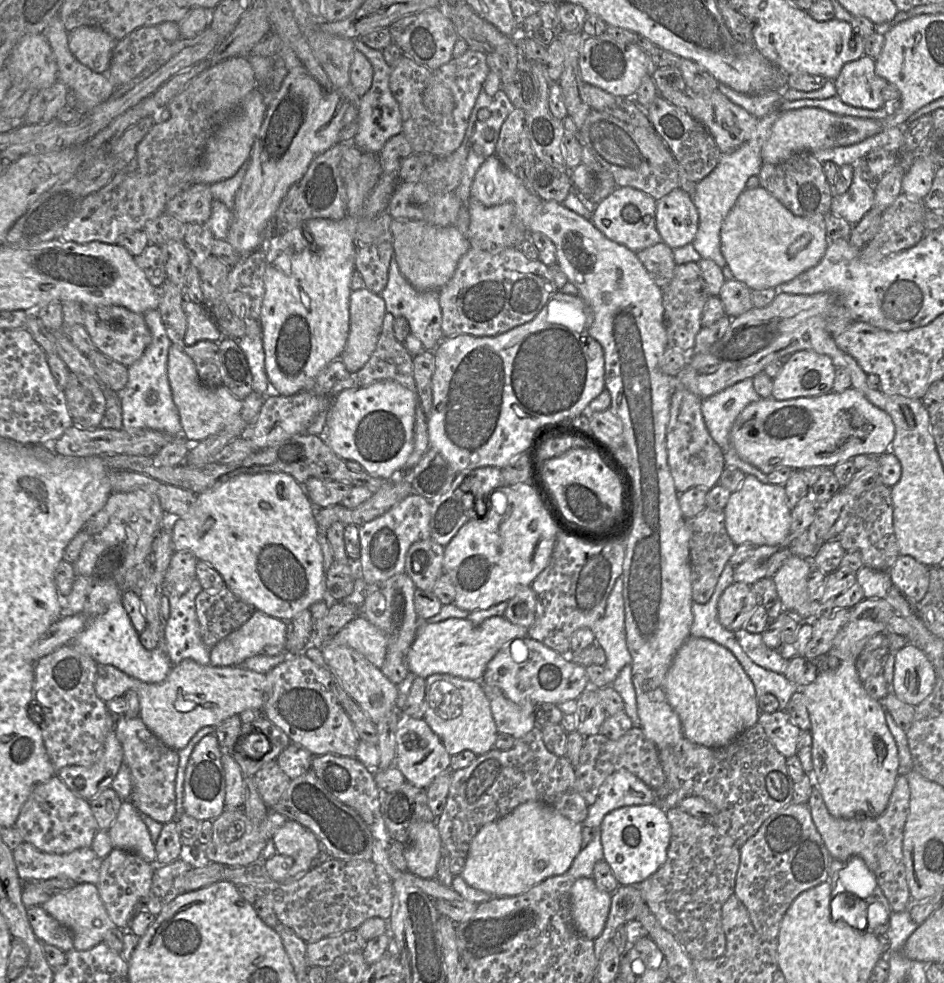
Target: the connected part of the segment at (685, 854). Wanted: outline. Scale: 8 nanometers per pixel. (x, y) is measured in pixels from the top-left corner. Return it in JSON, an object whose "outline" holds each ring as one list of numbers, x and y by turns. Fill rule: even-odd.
{"outline":[[679,807,670,808,666,812,666,815,667,815,668,821,671,825,671,838,670,838,670,844,669,844,668,852,667,852,667,859,666,859,665,863,654,874,652,874,650,877,648,877,647,879,642,881,640,884,630,884,630,885,636,885,640,889,640,891,642,892,643,898,645,900,645,903,647,904,647,906,649,907,651,912,654,914,654,916,657,918,657,920,659,921,661,926,674,935,674,937,677,939,677,941,680,943,680,945,683,947,683,949,687,952,687,954,692,959,712,960,712,959,718,958,724,953,725,947,726,947,726,938,725,938,725,934,724,934,723,927,722,927,722,915,721,915,722,906,727,901,727,899,734,893,735,882,736,882,736,874,737,874,737,870,738,870,739,862,740,862,740,848,735,845,735,843,734,843,734,841,731,837,729,837,727,835,723,835,722,833,720,833,718,831,718,829,713,824,711,824,710,822,708,822,706,820,694,817,691,814,683,811]]}

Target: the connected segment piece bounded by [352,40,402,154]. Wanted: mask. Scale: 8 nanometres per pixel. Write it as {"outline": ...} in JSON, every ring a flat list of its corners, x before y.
{"outline":[[355,40,355,50,362,52,371,63,373,79,368,92,358,98,358,117,356,119,358,133,352,141,362,152,378,154,388,139,402,133,400,107,389,87,391,67,386,63,382,52,366,46,361,40]]}

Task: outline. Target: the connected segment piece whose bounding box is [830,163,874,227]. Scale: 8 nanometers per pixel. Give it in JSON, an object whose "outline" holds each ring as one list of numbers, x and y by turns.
{"outline":[[859,165,854,166,853,179,849,189,841,195,834,195,830,213,849,222,852,227,859,223,874,205,874,185,866,182]]}

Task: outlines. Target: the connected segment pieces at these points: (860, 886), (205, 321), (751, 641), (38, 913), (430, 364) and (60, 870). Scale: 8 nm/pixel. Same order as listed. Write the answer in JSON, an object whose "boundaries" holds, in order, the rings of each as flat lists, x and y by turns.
{"boundaries":[[[851,857,839,873,846,891,854,896,866,899,877,886,874,874,869,870,862,858]],[[185,298,183,310,187,318,185,334,185,343,187,345,193,345,200,340,214,341,219,345,219,339,222,338,222,334,214,318,203,304,195,303]],[[745,628,735,631,734,634,744,652,755,664,784,674,788,660,784,659,777,649,767,647,761,634,750,633]],[[41,906,28,908,27,917,35,936,41,943,55,946,64,953,74,949,71,931,50,916]],[[423,351,413,357,413,376,419,400,424,413,428,416,432,408,432,376,434,373,435,356,433,351]],[[23,842,13,851,17,872,23,882,70,878,77,884,96,885,102,859,92,848,80,848,67,854,50,854]]]}

